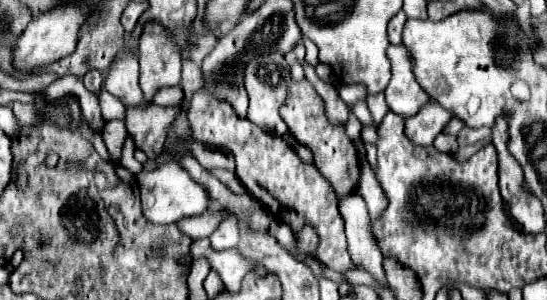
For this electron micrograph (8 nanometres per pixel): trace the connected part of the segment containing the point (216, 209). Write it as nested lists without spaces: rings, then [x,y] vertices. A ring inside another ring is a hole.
[[[212,200],[205,214],[195,218],[185,218],[183,222],[179,222],[179,228],[191,238],[209,238],[213,230],[219,226],[219,222],[225,218],[224,211],[224,207]]]

